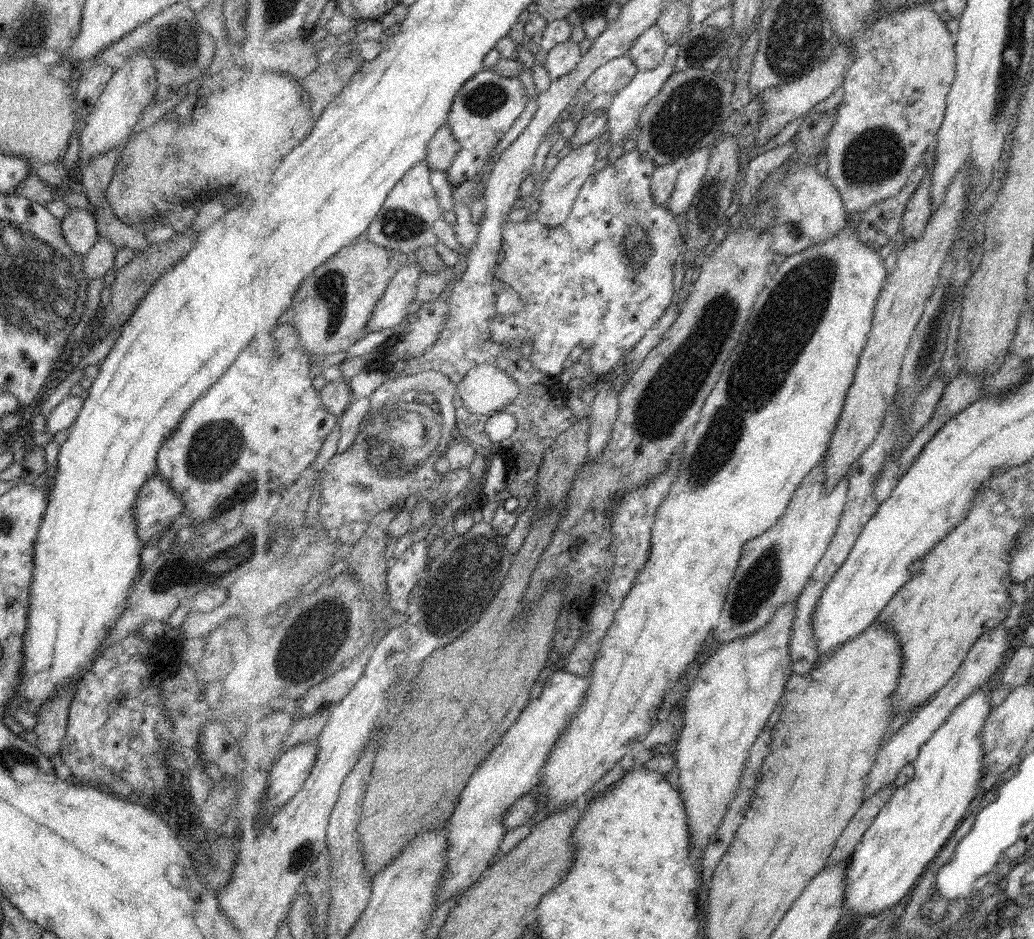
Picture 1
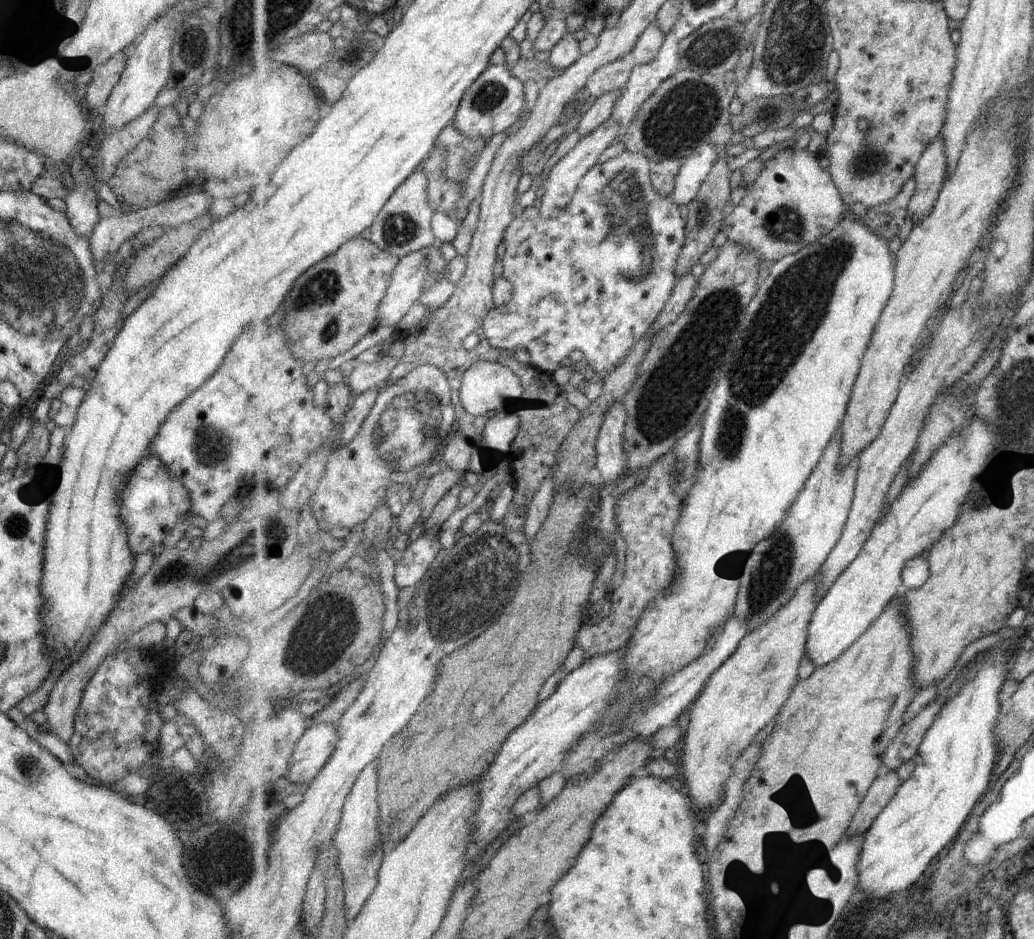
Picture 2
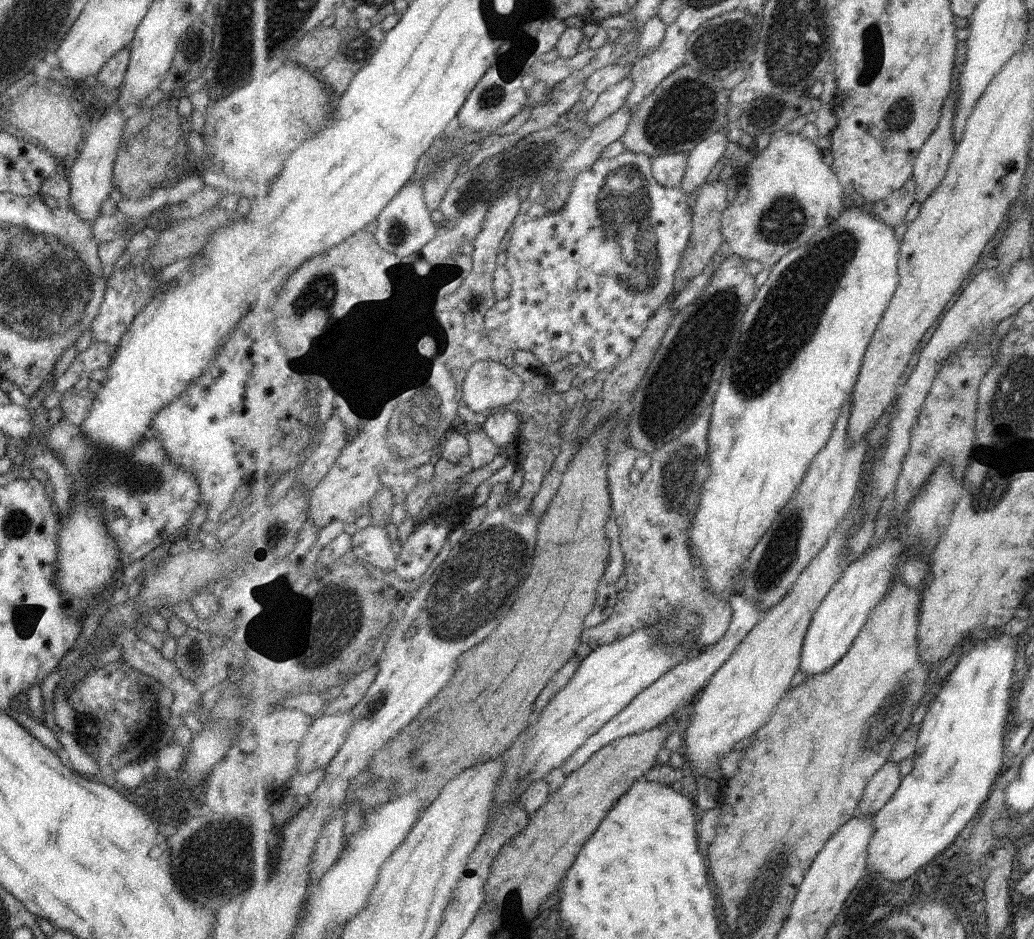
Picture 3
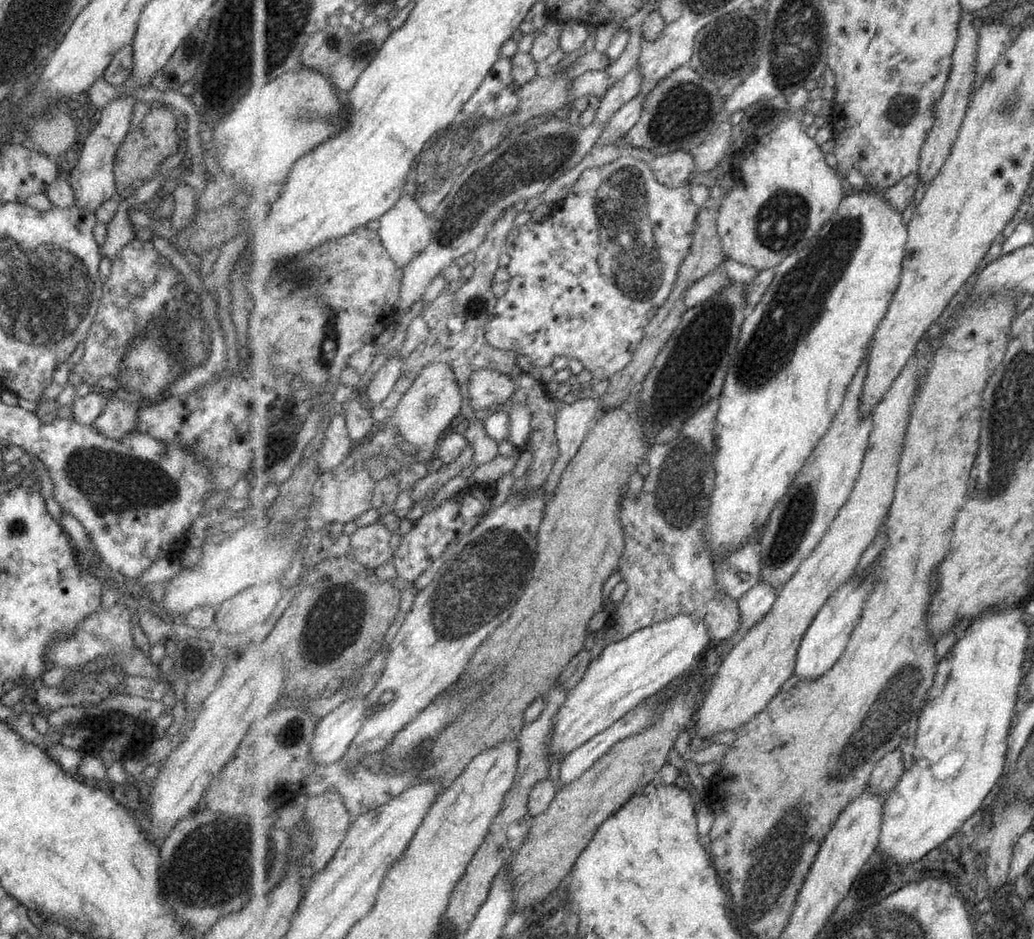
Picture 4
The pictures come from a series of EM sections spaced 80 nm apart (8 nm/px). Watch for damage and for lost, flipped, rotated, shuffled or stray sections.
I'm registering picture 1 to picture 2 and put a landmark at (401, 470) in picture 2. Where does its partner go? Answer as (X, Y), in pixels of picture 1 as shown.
(402, 466)

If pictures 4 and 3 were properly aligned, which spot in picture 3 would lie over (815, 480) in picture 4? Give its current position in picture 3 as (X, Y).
(814, 485)

